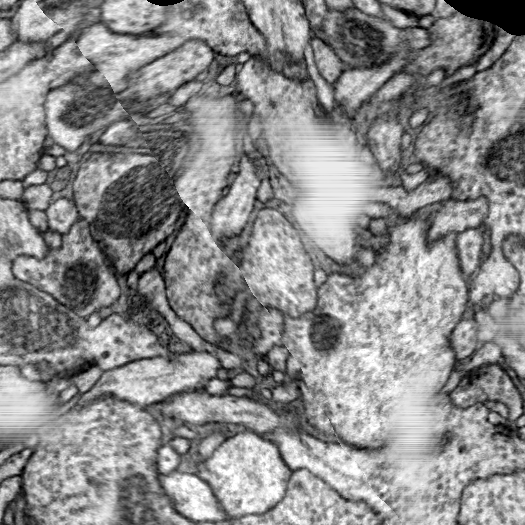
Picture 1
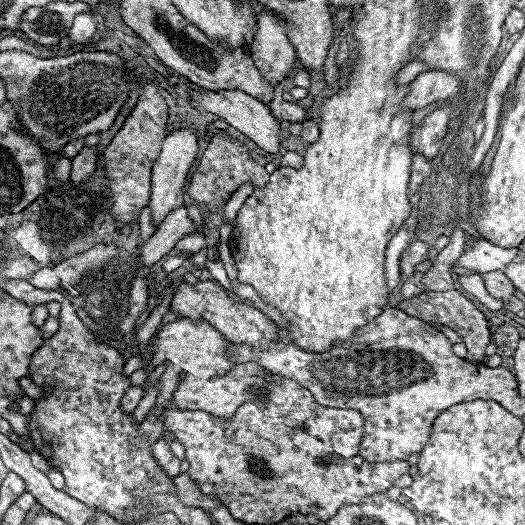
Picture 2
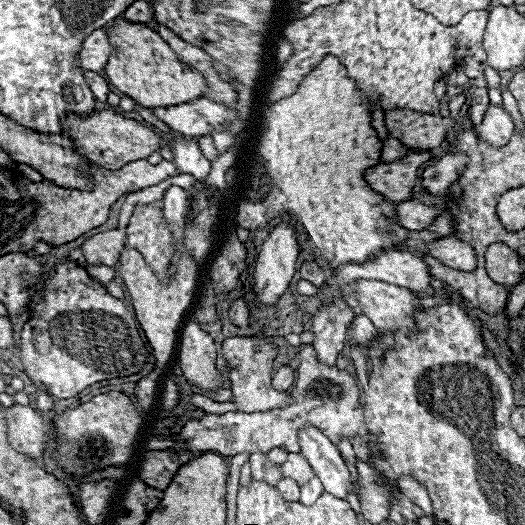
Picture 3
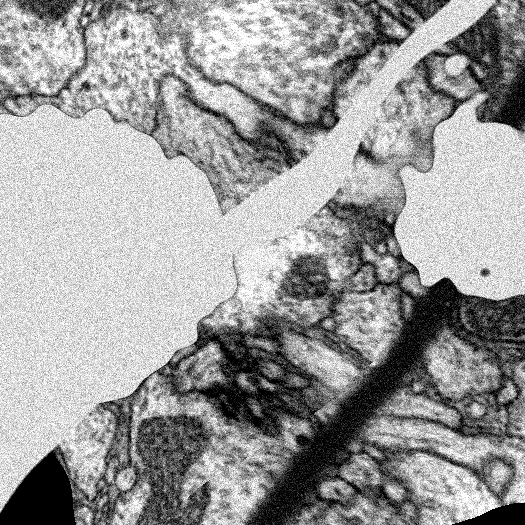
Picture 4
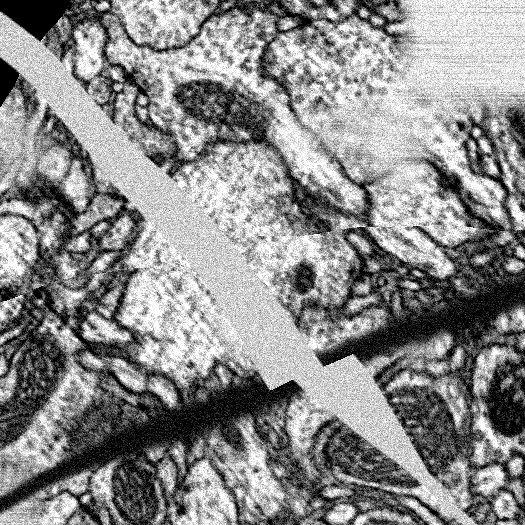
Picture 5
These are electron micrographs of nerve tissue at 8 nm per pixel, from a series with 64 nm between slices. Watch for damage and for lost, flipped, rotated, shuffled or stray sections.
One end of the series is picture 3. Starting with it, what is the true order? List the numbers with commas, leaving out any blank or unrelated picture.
3, 4, 1, 5, 2

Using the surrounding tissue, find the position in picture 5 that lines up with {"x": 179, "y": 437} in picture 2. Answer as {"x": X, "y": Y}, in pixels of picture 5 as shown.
{"x": 472, "y": 172}

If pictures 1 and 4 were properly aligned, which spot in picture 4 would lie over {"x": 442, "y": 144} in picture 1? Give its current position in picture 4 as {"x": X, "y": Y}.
{"x": 243, "y": 448}

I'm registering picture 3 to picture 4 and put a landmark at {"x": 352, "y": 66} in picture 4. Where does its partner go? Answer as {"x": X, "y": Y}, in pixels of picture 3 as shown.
{"x": 180, "y": 48}

